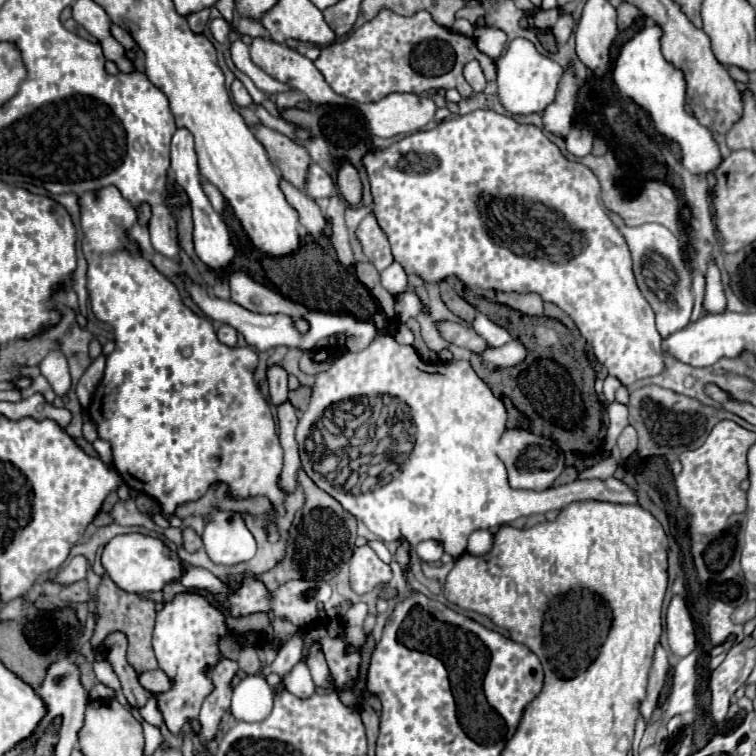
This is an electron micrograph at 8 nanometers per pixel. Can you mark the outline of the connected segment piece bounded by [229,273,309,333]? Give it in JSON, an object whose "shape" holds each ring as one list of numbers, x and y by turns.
{"shape":[[233,273,229,277,229,285,231,285,231,301,243,305,249,311,257,311,257,313,289,315,299,333,309,331,309,321,305,319,307,309,301,303,293,303,291,299,271,291,269,287,255,283,245,273]]}

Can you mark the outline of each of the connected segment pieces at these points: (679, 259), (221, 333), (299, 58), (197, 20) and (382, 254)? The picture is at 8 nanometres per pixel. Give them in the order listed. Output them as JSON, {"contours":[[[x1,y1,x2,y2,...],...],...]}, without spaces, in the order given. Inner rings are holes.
{"contours":[[[609,213,609,215,629,245,637,285,655,311,657,331,661,333,661,337,665,339,671,333,687,327,689,317,691,317,691,309,693,309,693,297,689,301,685,299,685,289,691,285,691,273,689,273,685,257,683,257,681,241,663,225,645,223,639,227,625,227,617,215,613,215,613,213]],[[221,325,217,331,217,337,225,345,235,345,237,343,237,331,231,325]],[[253,39,253,43,251,43,251,59,265,73,269,73,271,77,275,77,277,81,289,83,291,87,299,89,301,93,305,93,317,105,325,105,325,103,329,103,329,105,345,105,345,103,349,103,345,97,337,95,329,87,329,83,323,79,321,71,315,69,315,65,313,65,311,59,307,59,305,55,301,55,301,53,297,53,297,51,281,45,281,43,275,43,275,41,269,41,269,39]],[[205,7,205,9,201,9,201,11,193,11,193,13,189,13,187,21,189,21,191,31,195,31,195,33,203,33,205,23,209,21,209,13,211,13,209,7]],[[367,215,361,221,355,235,357,235,357,241,361,243,361,249,363,249,365,257,375,265,377,271,383,271,385,267,389,267,393,263,393,255,391,255,387,237,383,235,379,225,375,223,373,215]]]}

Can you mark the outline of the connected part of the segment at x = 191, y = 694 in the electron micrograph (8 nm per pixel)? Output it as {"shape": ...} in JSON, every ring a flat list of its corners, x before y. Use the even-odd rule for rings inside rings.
{"shape":[[179,593,173,601,167,601,165,607,157,613,153,649,159,667,167,673,171,687,165,693,155,693,157,707,163,715,165,725,173,735,179,735,185,721,195,721,201,711,201,703,213,691,211,671,217,667,225,655,219,651,219,641,231,635,225,613,213,605,201,593]]}

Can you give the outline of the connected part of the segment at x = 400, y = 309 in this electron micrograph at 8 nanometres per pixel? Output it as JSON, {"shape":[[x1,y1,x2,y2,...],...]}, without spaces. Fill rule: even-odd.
{"shape":[[405,291,405,293,397,295,395,313,401,319,401,323,405,323,409,317,417,317,421,311,423,311,423,305,413,291]]}

